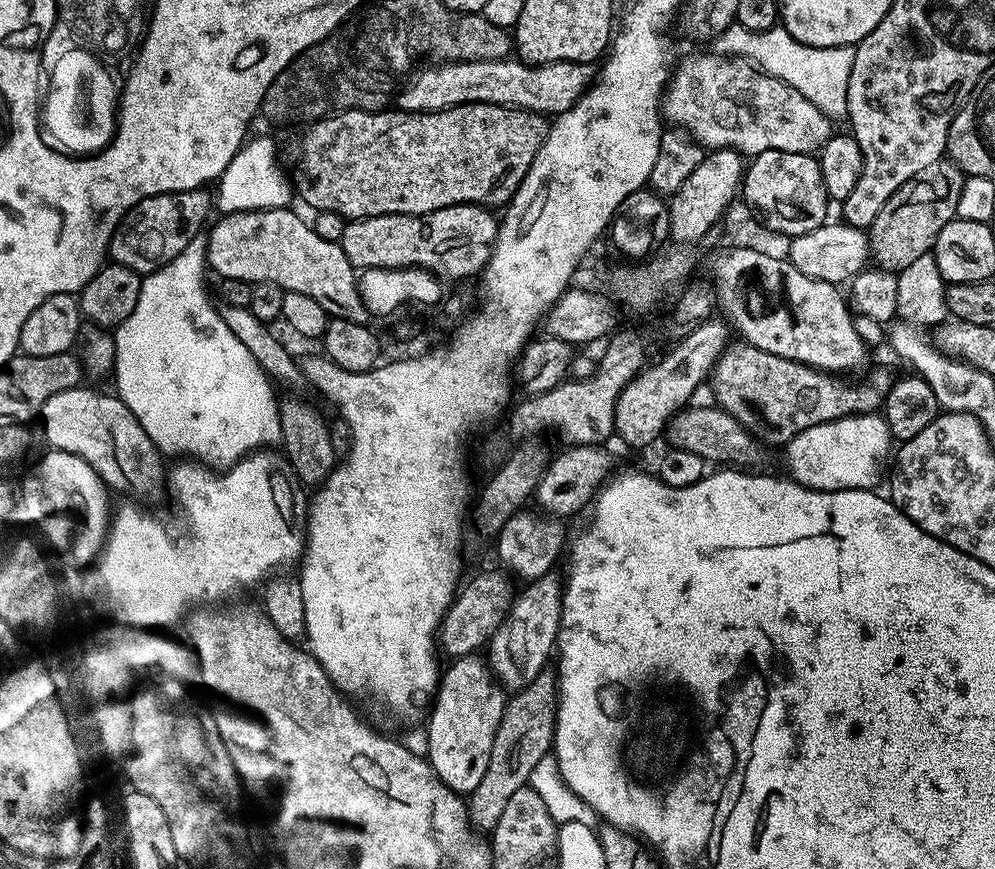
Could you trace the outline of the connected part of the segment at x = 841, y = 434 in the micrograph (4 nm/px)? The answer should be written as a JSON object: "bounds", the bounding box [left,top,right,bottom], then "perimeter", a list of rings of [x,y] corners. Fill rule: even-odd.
{"bounds":[786,414,894,492],"perimeter":[[[853,414],[840,416],[836,420],[802,430],[787,443],[788,469],[786,469],[786,472],[791,479],[798,481],[799,484],[804,484],[808,488],[819,488],[821,492],[833,492],[834,490],[846,490],[847,488],[871,489],[875,485],[872,483],[876,480],[876,456],[884,456],[888,451],[889,455],[893,448],[894,439],[883,415]]]}

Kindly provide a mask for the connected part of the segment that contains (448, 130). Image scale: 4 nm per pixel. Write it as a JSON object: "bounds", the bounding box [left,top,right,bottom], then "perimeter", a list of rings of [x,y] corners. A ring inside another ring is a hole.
{"bounds":[294,104,549,220],"perimeter":[[[462,104],[453,108],[442,109],[439,112],[403,112],[400,110],[393,110],[394,112],[376,112],[380,110],[369,110],[366,108],[345,108],[339,112],[334,112],[326,116],[320,117],[319,120],[313,120],[307,125],[308,128],[300,136],[300,149],[296,152],[296,168],[300,173],[296,176],[296,182],[294,180],[294,188],[298,193],[298,196],[305,200],[312,208],[317,208],[317,213],[323,214],[326,212],[335,212],[337,216],[341,218],[347,218],[348,220],[361,220],[364,216],[385,216],[386,214],[406,214],[407,216],[421,216],[427,212],[433,212],[439,208],[445,208],[451,204],[483,204],[485,206],[504,206],[511,201],[512,196],[516,193],[516,187],[524,181],[524,175],[530,170],[530,166],[534,162],[534,158],[538,154],[538,150],[542,146],[542,142],[546,138],[548,133],[549,121],[545,119],[543,115],[538,112],[528,112],[526,109],[504,107],[496,104]]]}

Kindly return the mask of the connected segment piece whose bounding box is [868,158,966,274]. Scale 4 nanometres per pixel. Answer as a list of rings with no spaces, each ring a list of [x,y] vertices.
[[[948,158],[932,164],[925,176],[908,180],[883,204],[869,229],[869,241],[874,249],[874,262],[879,269],[899,273],[917,258],[931,253],[937,236],[946,222],[955,219],[959,195],[966,176]]]

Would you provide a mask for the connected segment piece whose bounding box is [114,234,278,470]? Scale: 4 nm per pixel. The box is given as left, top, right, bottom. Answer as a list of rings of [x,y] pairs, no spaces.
[[[207,235],[195,236],[186,246],[186,250],[182,250],[182,254],[178,254],[168,264],[162,265],[157,272],[147,273],[141,279],[138,306],[134,306],[134,310],[130,314],[130,318],[126,318],[126,322],[117,324],[114,329],[116,341],[114,377],[116,376],[117,388],[115,391],[118,393],[121,402],[134,414],[134,418],[138,418],[142,430],[146,430],[146,434],[154,442],[154,446],[160,449],[161,453],[167,454],[169,457],[172,455],[180,456],[176,458],[195,458],[199,463],[213,470],[227,470],[244,459],[245,456],[272,446],[272,408],[278,403],[278,396],[272,393],[273,381],[262,370],[262,366],[258,366],[254,354],[250,354],[250,350],[246,350],[246,346],[242,346],[242,342],[238,342],[238,338],[234,338],[230,326],[226,326],[226,322],[220,317],[217,305],[214,306],[208,301],[208,292],[204,289],[207,248]]]

